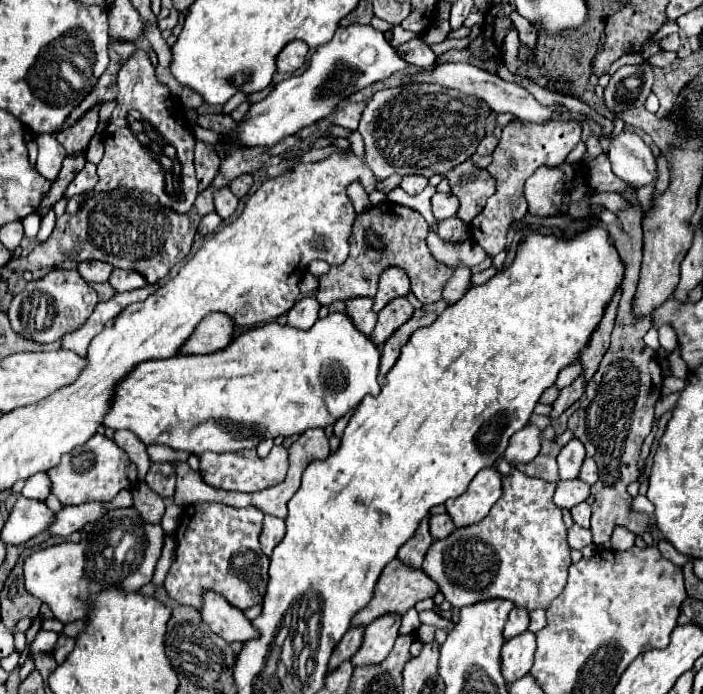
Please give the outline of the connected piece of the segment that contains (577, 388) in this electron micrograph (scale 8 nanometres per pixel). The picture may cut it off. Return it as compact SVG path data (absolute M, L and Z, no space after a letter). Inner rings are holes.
M579 375L571 385L567 385L565 389L561 389L559 399L553 403L553 413L551 413L551 417L561 415L561 413L563 413L567 407L571 407L583 393L585 393L585 377Z

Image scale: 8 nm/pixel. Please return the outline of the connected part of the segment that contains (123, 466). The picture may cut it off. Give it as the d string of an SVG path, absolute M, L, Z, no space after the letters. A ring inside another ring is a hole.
M97 433L83 445L81 453L63 455L59 465L47 471L53 487L51 491L63 505L81 505L87 501L111 501L121 489L135 487L135 465L129 461L127 453L109 437Z

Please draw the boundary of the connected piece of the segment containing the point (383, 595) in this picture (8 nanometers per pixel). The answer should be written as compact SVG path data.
M391 561L381 577L379 577L379 585L375 587L375 597L371 599L371 603L361 609L355 617L353 617L353 627L355 625L369 625L373 619L377 619L379 615L385 615L385 613L407 613L407 609L411 609L417 601L425 599L425 597L435 597L435 593L439 591L439 587L435 585L435 581L431 581L431 577L423 571L423 569L413 569L411 565L403 563L403 561Z

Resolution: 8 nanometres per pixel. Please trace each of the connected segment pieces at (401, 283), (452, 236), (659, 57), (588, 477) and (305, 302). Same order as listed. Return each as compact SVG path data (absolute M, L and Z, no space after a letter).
M389 267L381 273L379 279L379 289L375 295L375 303L373 303L373 311L379 313L391 299L395 297L403 297L409 293L409 281L407 281L407 273L403 273L403 269L399 267Z
M451 217L437 225L437 233L445 241L463 241L469 237L469 227L459 217Z
M659 51L657 55L653 55L653 57L649 57L649 61L653 63L653 65L657 65L657 67L667 67L667 65L671 65L673 61L677 59L677 53L673 53L673 51Z
M587 457L587 459L583 461L583 465L581 465L581 473L579 473L579 479L585 481L585 483L589 483L589 485L593 485L593 483L597 481L597 465L595 465L595 461L593 461L591 457Z
M307 295L307 297L299 299L293 305L293 309L287 313L287 325L307 331L319 319L319 309L321 309L321 303L317 301L317 297L315 295Z

